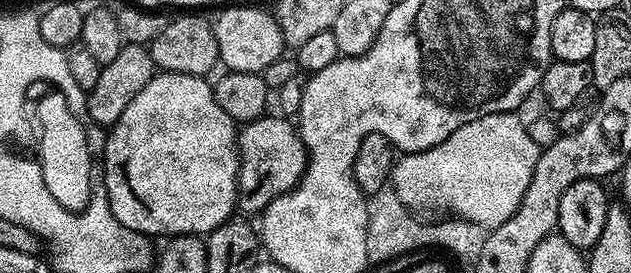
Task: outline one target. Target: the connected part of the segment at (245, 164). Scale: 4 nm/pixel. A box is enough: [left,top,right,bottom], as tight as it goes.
[237,116,307,215]

